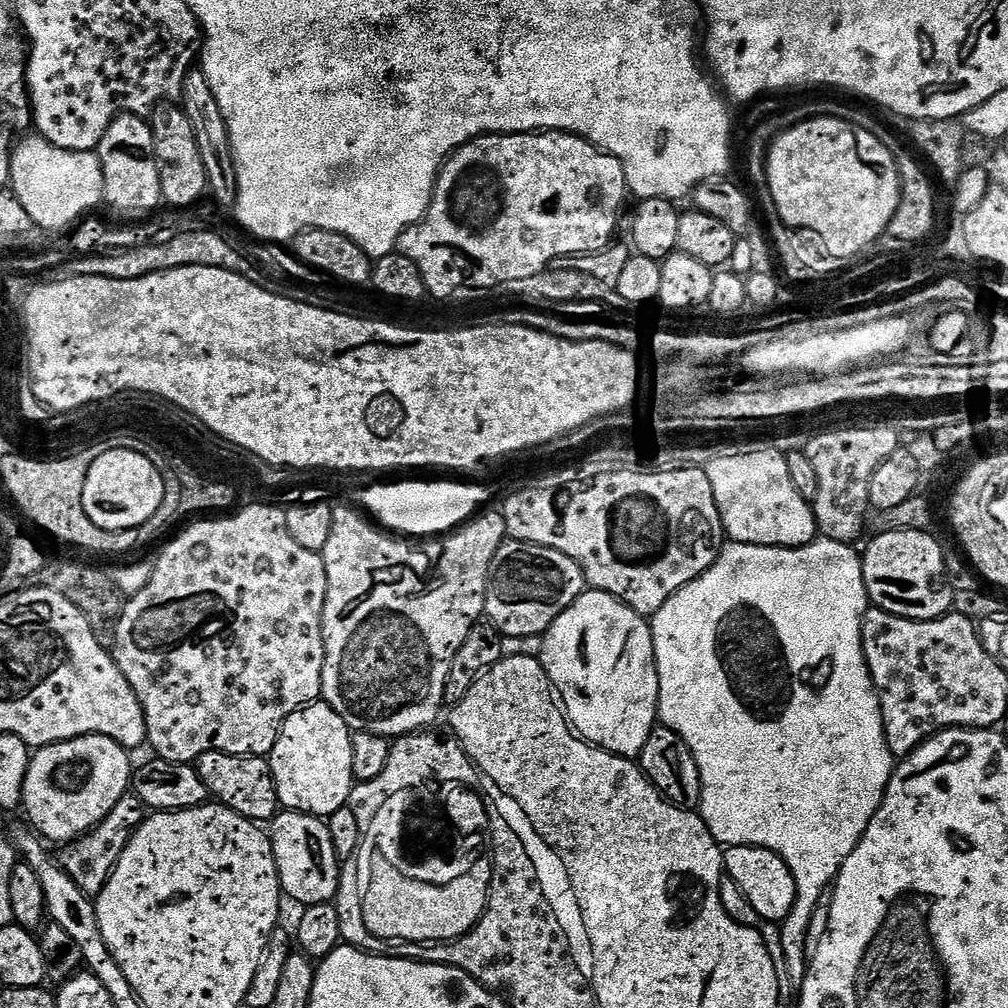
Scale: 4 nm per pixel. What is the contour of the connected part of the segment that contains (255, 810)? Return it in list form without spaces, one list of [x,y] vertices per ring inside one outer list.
[[[207,752],[194,761],[194,767],[202,782],[206,782],[209,793],[232,812],[253,822],[268,822],[277,815],[280,799],[276,793],[272,768],[265,757]]]

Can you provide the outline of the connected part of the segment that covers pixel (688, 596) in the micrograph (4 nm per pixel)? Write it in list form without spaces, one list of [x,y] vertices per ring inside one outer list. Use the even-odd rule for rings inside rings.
[[[817,538],[800,548],[767,548],[761,544],[725,543],[720,557],[702,575],[675,592],[664,603],[662,610],[658,610],[650,620],[660,683],[658,720],[663,727],[674,730],[674,734],[678,734],[682,742],[690,746],[690,754],[694,754],[694,762],[700,771],[698,811],[710,834],[721,846],[754,846],[770,850],[784,859],[786,866],[790,866],[790,874],[794,874],[794,910],[790,910],[790,914],[779,925],[778,936],[780,932],[782,972],[786,977],[787,987],[789,984],[796,994],[802,990],[804,979],[808,976],[810,957],[806,954],[806,930],[810,930],[810,918],[814,918],[818,902],[831,889],[840,873],[842,862],[850,858],[862,834],[866,834],[866,826],[870,826],[870,818],[874,818],[894,771],[894,757],[886,742],[882,710],[876,697],[876,688],[868,673],[868,663],[862,646],[862,622],[868,613],[870,601],[864,581],[864,562],[861,553],[855,552],[856,550],[851,544],[823,538]]]

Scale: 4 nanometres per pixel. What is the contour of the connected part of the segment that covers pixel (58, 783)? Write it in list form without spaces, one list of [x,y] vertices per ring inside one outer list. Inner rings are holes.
[[[79,736],[35,749],[26,770],[24,803],[27,823],[45,841],[68,846],[97,828],[130,791],[134,763],[129,749],[105,736]]]

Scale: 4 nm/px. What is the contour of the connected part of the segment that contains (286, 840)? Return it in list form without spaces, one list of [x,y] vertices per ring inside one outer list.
[[[281,811],[271,821],[270,839],[272,856],[280,875],[280,887],[287,899],[289,896],[297,900],[300,906],[335,901],[342,861],[334,850],[334,842],[330,842],[327,823],[321,817],[308,816],[304,812]]]

